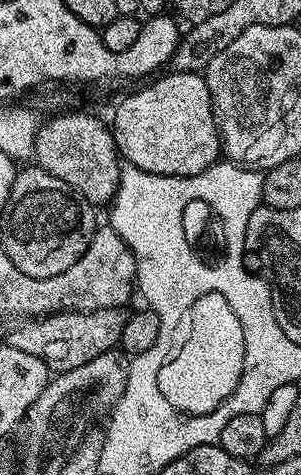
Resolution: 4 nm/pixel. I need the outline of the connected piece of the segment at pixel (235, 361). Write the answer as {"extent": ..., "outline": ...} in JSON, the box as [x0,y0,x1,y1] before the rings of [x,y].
{"extent":[157,292,244,410],"outline":[[[209,292],[194,301],[189,313],[188,338],[159,371],[157,385],[165,400],[175,402],[186,410],[210,410],[217,407],[232,394],[244,371],[244,332],[236,313],[229,307],[228,300],[219,292]]]}

